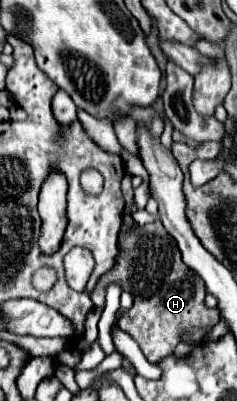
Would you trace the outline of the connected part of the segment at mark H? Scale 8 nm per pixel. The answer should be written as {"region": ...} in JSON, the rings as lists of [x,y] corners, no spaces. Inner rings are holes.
{"region":[[[148,223],[144,227],[130,229],[122,249],[124,251],[118,253],[114,269],[102,275],[102,279],[114,279],[124,291],[136,293],[134,305],[120,319],[120,329],[140,345],[150,363],[157,364],[164,357],[172,355],[184,333],[194,329],[208,331],[218,323],[218,309],[210,309],[204,303],[204,281],[184,265],[180,251],[176,249],[176,241],[168,237],[160,223]]]}

